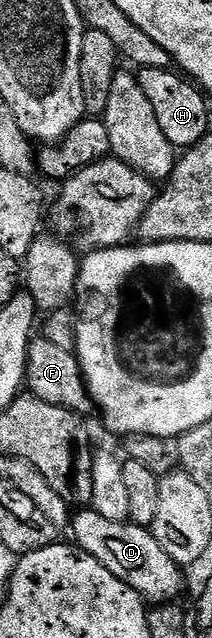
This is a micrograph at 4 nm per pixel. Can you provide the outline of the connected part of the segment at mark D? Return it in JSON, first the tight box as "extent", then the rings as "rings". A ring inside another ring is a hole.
{"extent":[71,509,183,605],"rings":[[[80,509],[71,516],[71,531],[75,546],[82,547],[86,553],[94,556],[103,567],[110,569],[110,573],[114,573],[114,577],[130,585],[138,594],[143,595],[145,600],[156,605],[167,604],[175,600],[175,595],[183,589],[181,564],[174,562],[170,553],[166,553],[166,549],[158,545],[149,528],[139,527],[131,521],[109,521],[107,517],[102,517],[102,513]]]}

